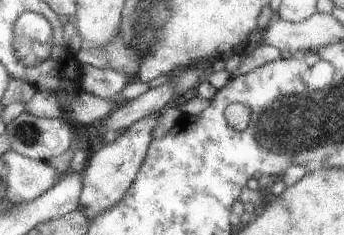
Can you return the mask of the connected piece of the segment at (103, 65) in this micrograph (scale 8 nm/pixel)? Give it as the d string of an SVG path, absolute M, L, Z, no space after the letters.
M119 31L108 45L96 49L80 48L73 57L79 66L88 64L98 69L120 71L128 81L134 79L140 63L140 55L123 42Z

